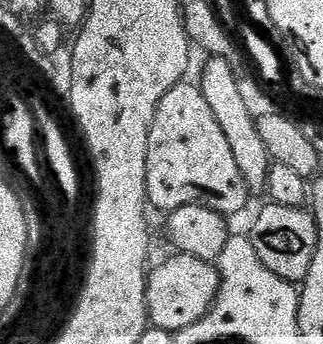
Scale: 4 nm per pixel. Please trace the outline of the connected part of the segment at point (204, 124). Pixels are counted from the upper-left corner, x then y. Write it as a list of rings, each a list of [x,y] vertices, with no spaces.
[[[187,84],[173,86],[165,95],[165,99],[161,99],[153,115],[153,127],[149,131],[147,144],[147,199],[150,208],[170,211],[186,205],[200,205],[224,215],[239,213],[246,207],[249,196],[245,179],[241,179],[241,170],[233,159],[233,150],[229,148],[213,110],[210,109],[209,103],[205,103],[202,88],[198,84]]]

